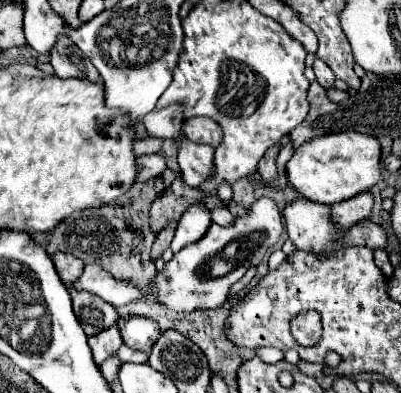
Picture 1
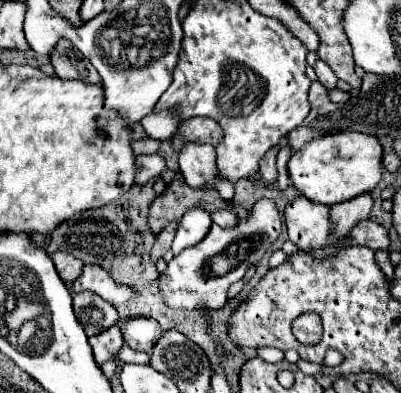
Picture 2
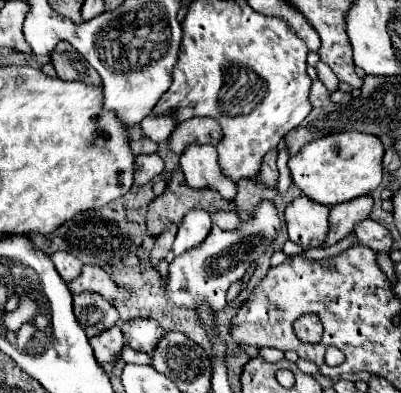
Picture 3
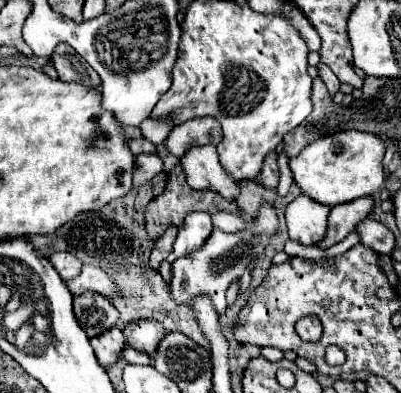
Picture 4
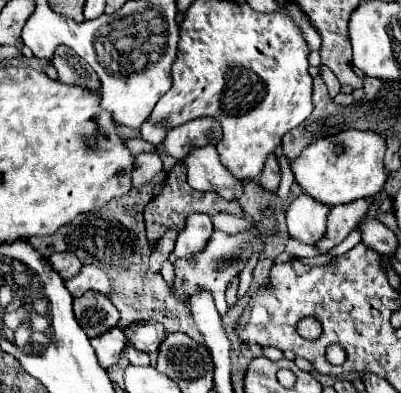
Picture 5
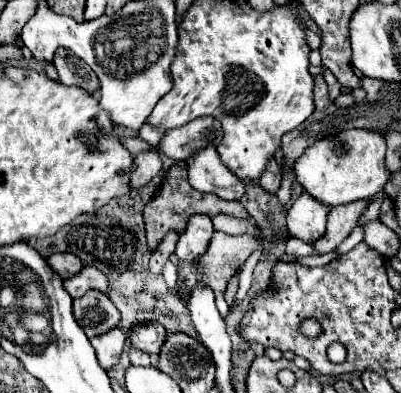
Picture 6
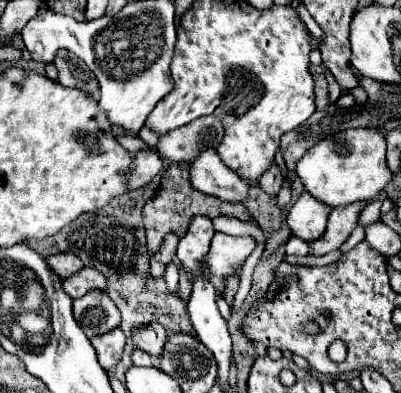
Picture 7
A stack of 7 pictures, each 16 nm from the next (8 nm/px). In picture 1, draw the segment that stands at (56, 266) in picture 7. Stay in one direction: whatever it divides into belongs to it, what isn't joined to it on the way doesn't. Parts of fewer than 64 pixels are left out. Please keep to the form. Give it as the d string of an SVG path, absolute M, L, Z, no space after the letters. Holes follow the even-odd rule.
M56 252L52 256L52 260L54 260L54 266L56 266L56 272L58 272L60 280L66 286L72 286L84 270L84 262L80 258L74 258L72 254L66 254L66 252Z

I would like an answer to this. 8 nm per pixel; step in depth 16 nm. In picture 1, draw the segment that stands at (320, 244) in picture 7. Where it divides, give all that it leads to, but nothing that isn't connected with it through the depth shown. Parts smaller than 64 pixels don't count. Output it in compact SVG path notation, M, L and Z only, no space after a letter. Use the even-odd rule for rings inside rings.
M360 192L360 196L352 196L352 200L340 202L332 206L332 220L340 230L350 228L352 224L358 224L370 216L374 198L370 192Z

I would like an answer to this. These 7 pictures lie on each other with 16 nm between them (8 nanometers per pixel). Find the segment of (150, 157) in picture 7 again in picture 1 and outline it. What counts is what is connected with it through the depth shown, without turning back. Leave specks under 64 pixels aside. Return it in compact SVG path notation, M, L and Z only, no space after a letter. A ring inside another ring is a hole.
M150 154L138 158L138 182L146 182L148 178L156 178L166 170L166 158L162 154Z

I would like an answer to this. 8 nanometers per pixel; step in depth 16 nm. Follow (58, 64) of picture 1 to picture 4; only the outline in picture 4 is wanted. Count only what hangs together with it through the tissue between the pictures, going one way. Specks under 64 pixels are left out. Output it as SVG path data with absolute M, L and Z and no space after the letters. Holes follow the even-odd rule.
M58 44L52 54L52 64L58 72L58 78L64 82L80 82L86 86L100 86L100 76L72 46Z

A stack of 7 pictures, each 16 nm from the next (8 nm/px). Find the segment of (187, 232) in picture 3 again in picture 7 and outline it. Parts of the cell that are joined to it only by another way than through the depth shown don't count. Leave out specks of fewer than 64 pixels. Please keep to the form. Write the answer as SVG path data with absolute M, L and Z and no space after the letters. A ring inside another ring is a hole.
M204 216L192 218L188 234L184 234L178 242L178 250L176 250L178 260L196 272L196 268L200 268L202 256L208 252L212 236L214 236L212 220L206 220Z

